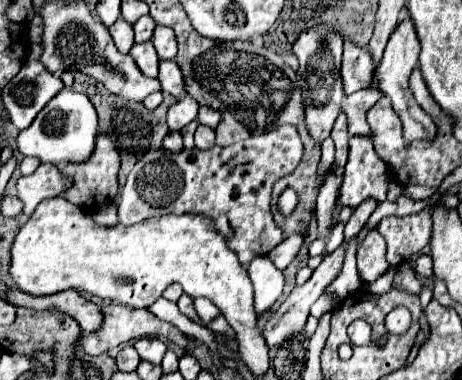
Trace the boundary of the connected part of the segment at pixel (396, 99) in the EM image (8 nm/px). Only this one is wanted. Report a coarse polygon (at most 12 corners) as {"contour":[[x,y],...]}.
{"contour":[[411,18],[399,22],[373,86],[389,96],[405,144],[433,140],[409,76],[419,60]]}

